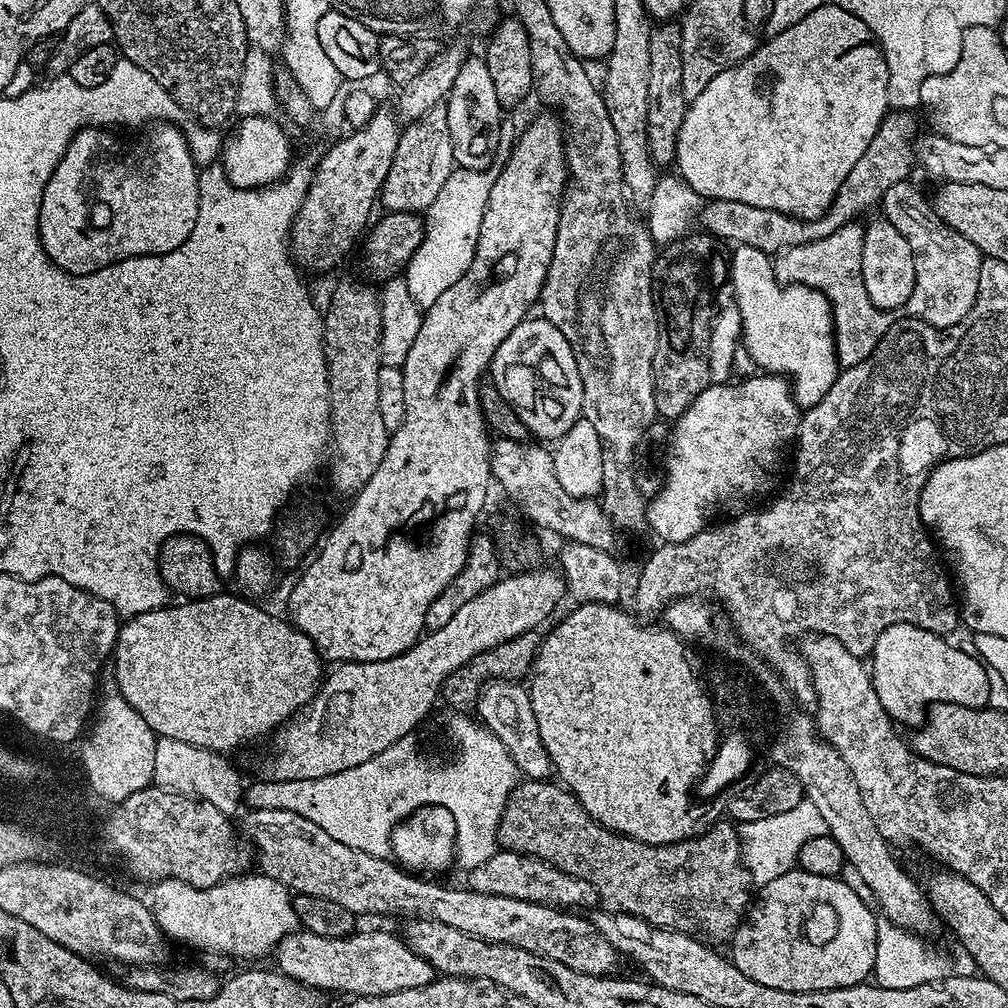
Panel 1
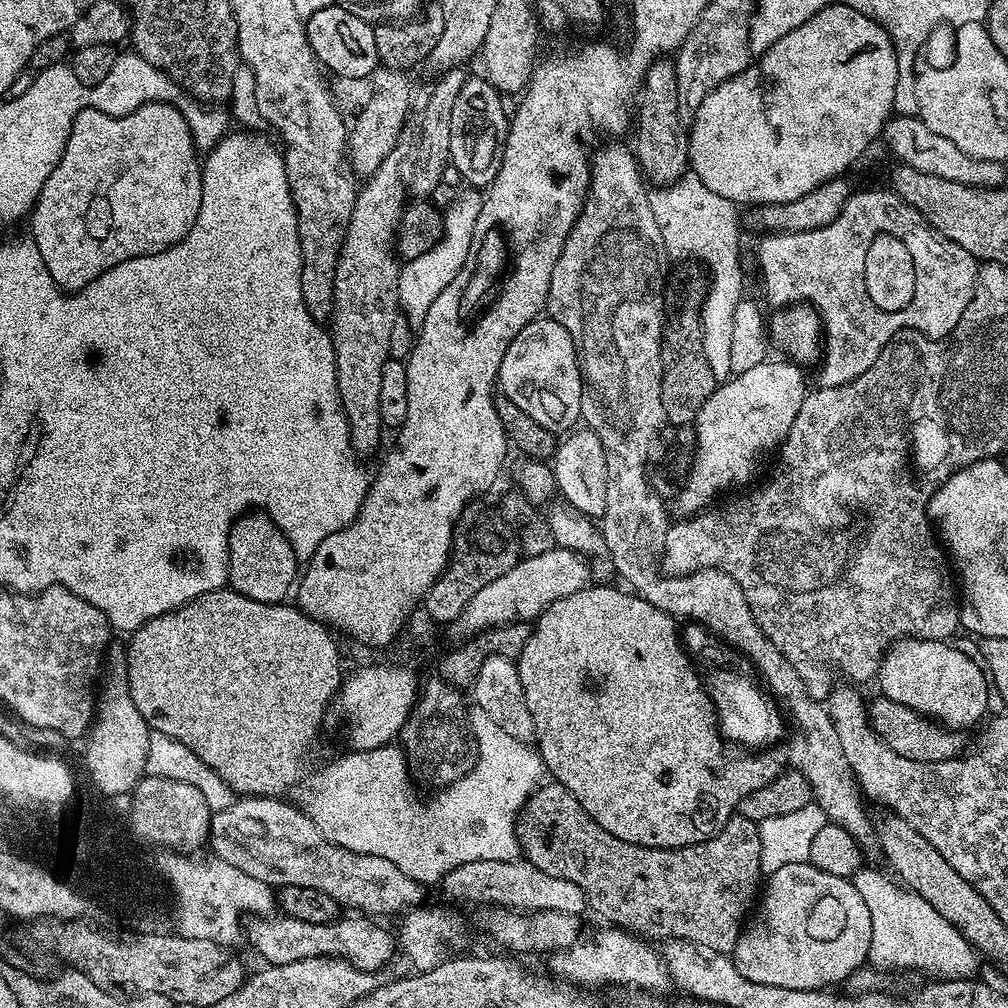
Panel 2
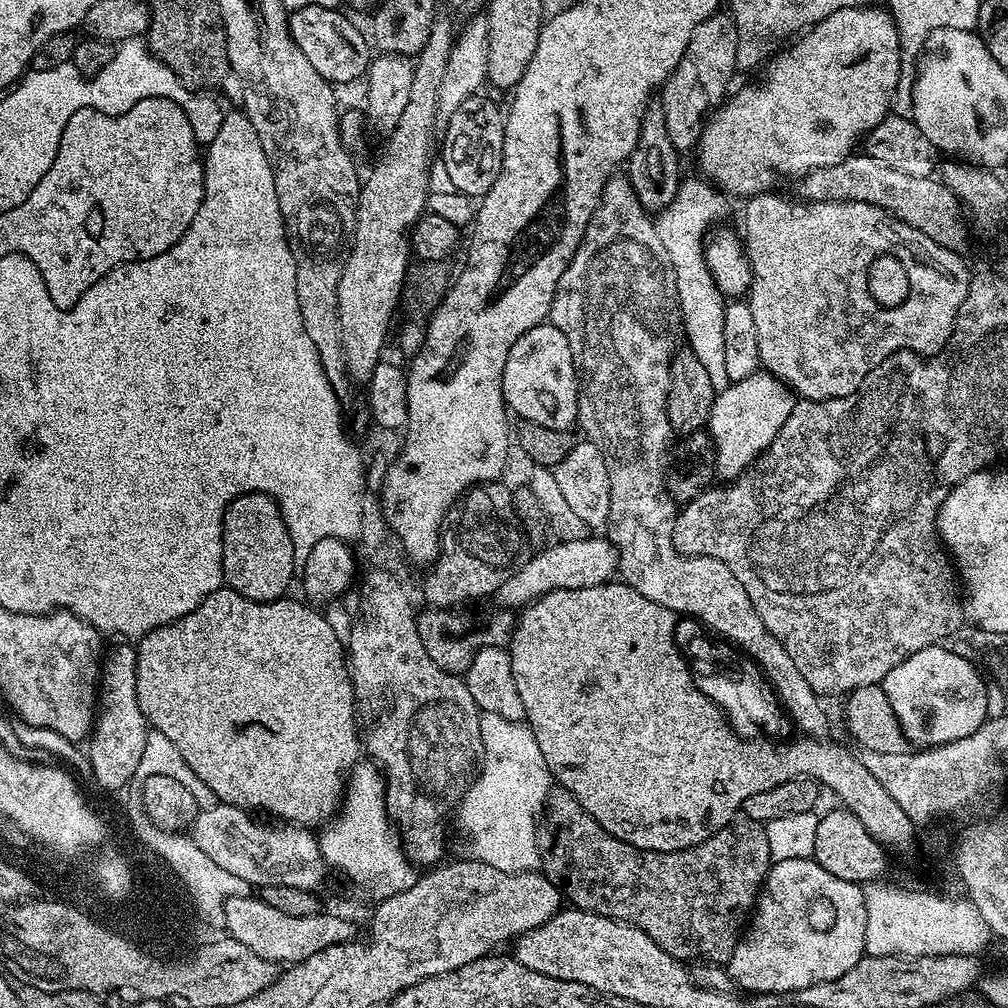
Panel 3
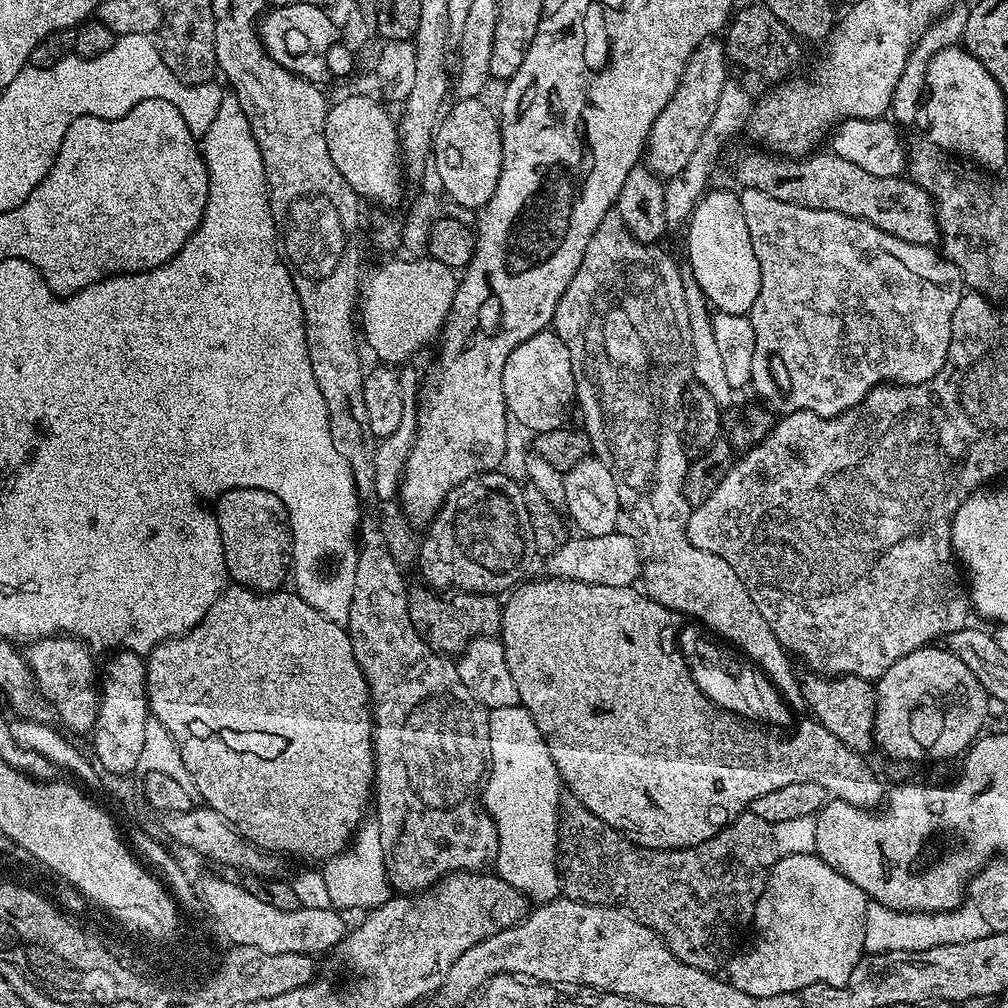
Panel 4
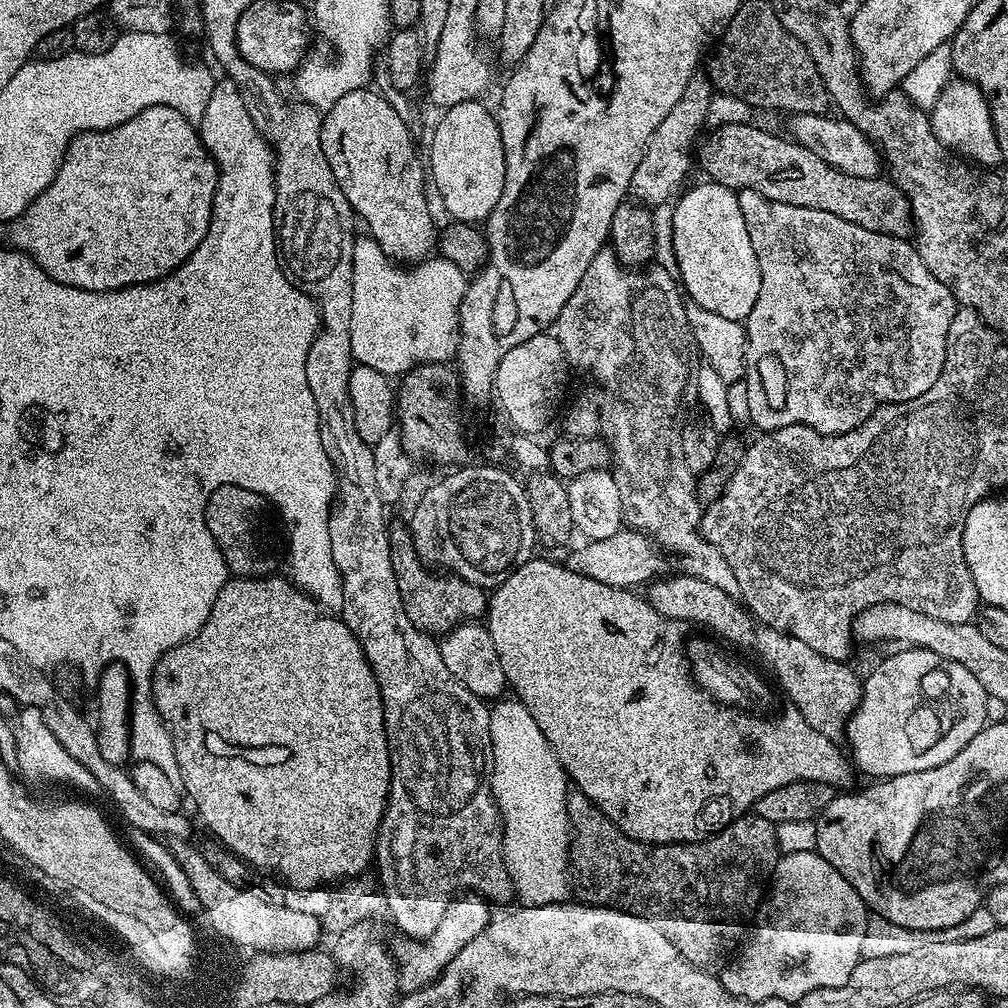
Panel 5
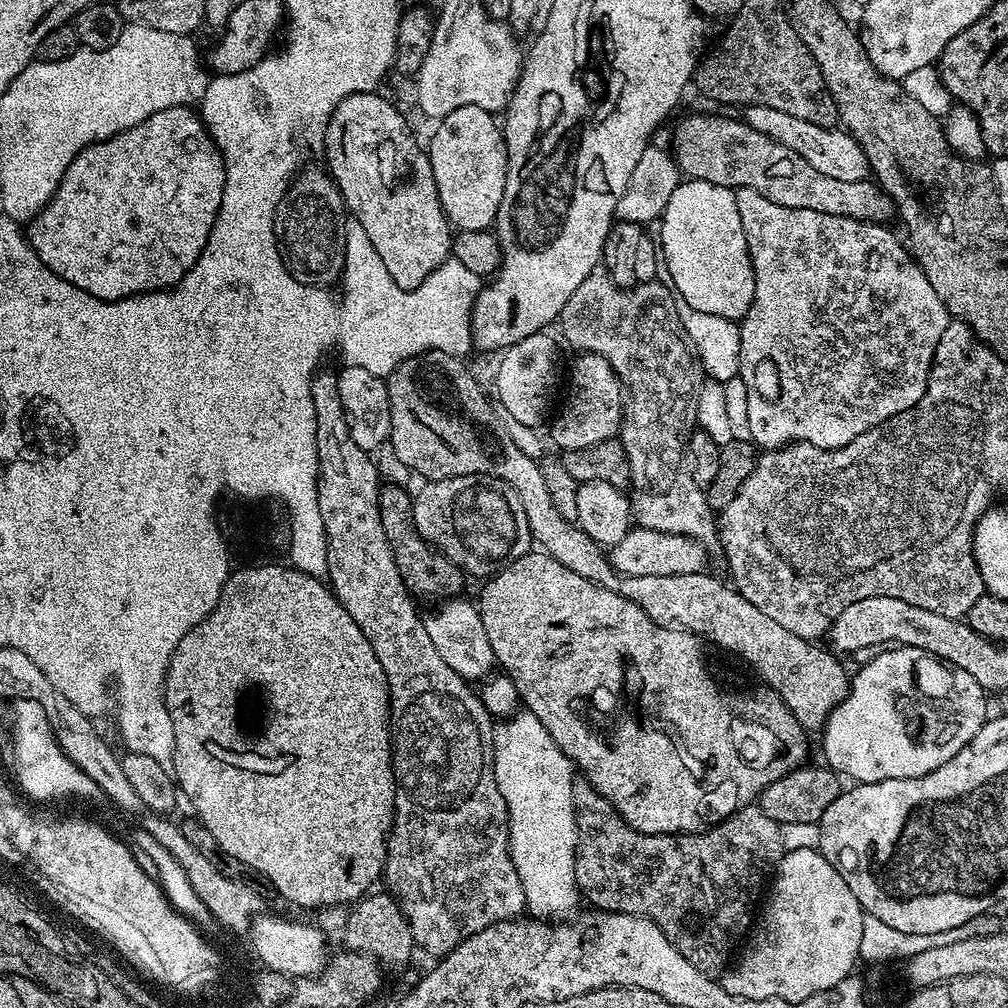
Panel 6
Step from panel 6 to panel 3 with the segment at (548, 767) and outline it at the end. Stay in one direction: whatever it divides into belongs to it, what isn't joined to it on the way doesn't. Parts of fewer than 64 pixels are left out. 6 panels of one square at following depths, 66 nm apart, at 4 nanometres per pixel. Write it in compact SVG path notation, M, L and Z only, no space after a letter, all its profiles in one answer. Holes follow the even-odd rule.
M481 712L480 725L484 747L482 763L478 775L468 785L468 792L458 805L460 828L468 839L467 855L471 859L486 862L497 870L535 872L542 864L542 836L538 831L538 821L544 815L548 791L554 787L552 771L546 766L546 758L542 758L542 750L538 750L538 742L527 723L507 720L502 718L502 714Z

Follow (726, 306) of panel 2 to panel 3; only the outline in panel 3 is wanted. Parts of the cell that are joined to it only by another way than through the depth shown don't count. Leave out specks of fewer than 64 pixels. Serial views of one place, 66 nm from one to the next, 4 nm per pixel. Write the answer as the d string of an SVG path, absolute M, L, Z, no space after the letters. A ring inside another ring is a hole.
M683 179L675 197L655 217L654 223L658 230L658 238L661 239L674 268L676 297L680 302L682 330L686 342L689 342L687 345L705 367L711 385L716 391L720 391L730 383L724 351L726 298L709 272L704 250L706 230L716 218L723 216L726 206L725 197L711 183L699 179Z

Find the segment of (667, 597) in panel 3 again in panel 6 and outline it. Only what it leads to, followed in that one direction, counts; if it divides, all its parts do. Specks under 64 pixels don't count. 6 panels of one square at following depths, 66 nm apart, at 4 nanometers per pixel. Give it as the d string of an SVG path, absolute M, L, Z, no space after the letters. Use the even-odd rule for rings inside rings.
M606 274L590 275L578 290L574 290L574 294L570 294L570 302L562 306L558 325L564 331L565 342L576 348L577 353L593 352L606 358L626 393L618 439L626 450L626 462L630 466L630 503L635 523L650 530L689 536L699 544L711 546L718 540L718 520L708 505L705 489L698 487L692 477L686 459L684 432L684 419L689 418L690 405L697 395L698 361L679 318L677 297L667 283L660 283L620 288Z

